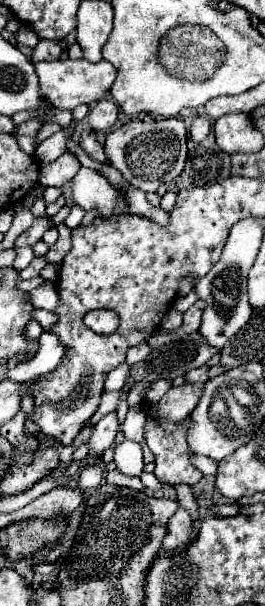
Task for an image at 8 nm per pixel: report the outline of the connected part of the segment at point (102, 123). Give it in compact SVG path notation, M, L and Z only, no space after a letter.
M106 98L100 100L88 116L90 128L94 132L108 132L116 124L118 112L120 112L120 106L114 100L106 100Z

